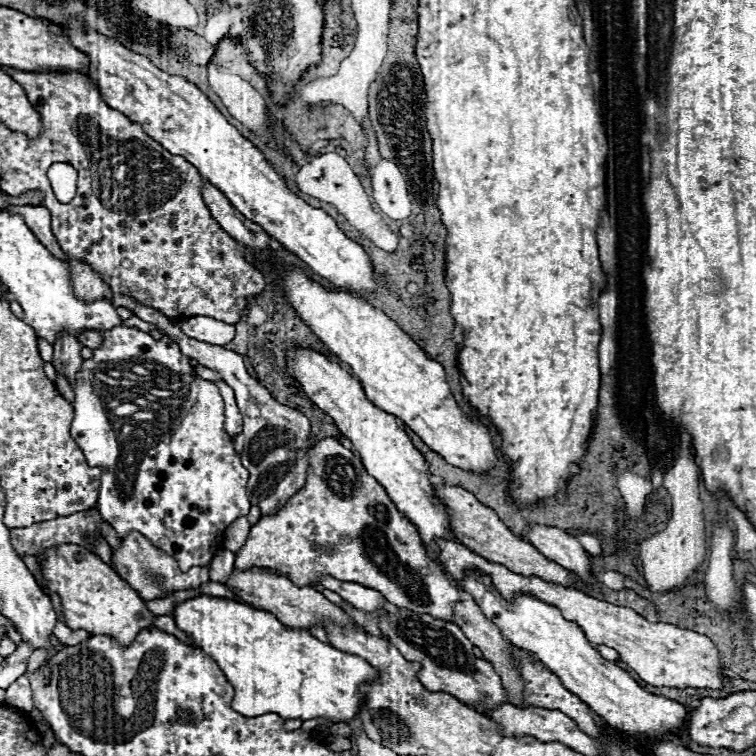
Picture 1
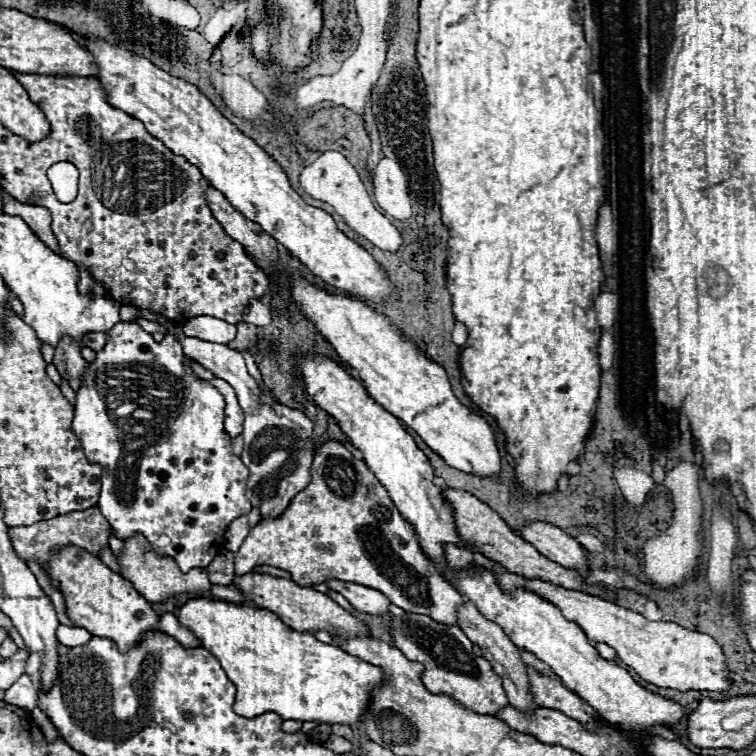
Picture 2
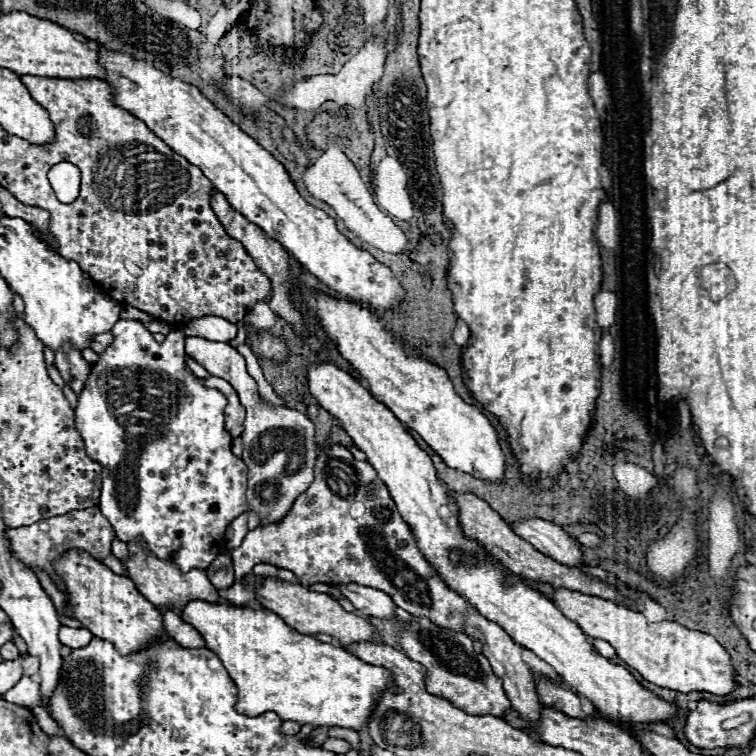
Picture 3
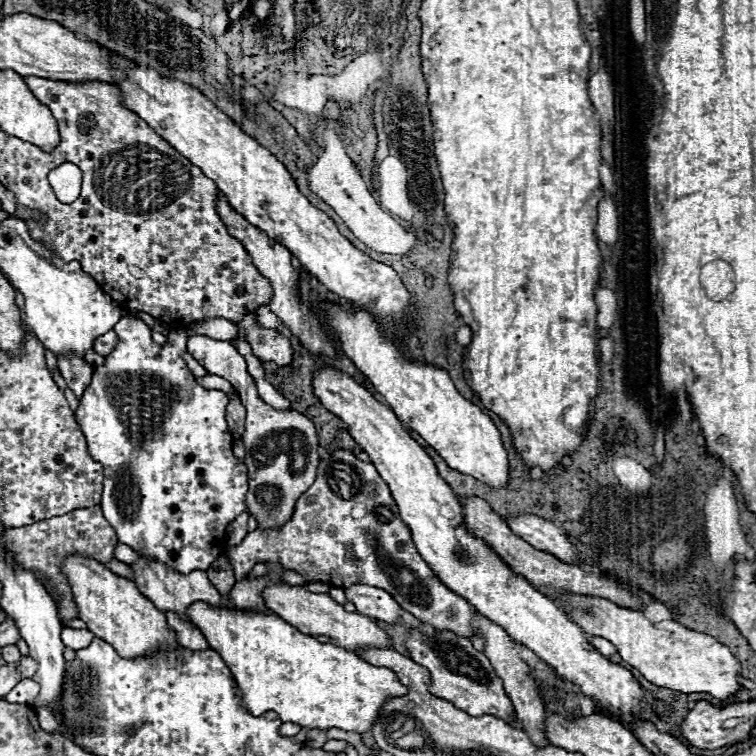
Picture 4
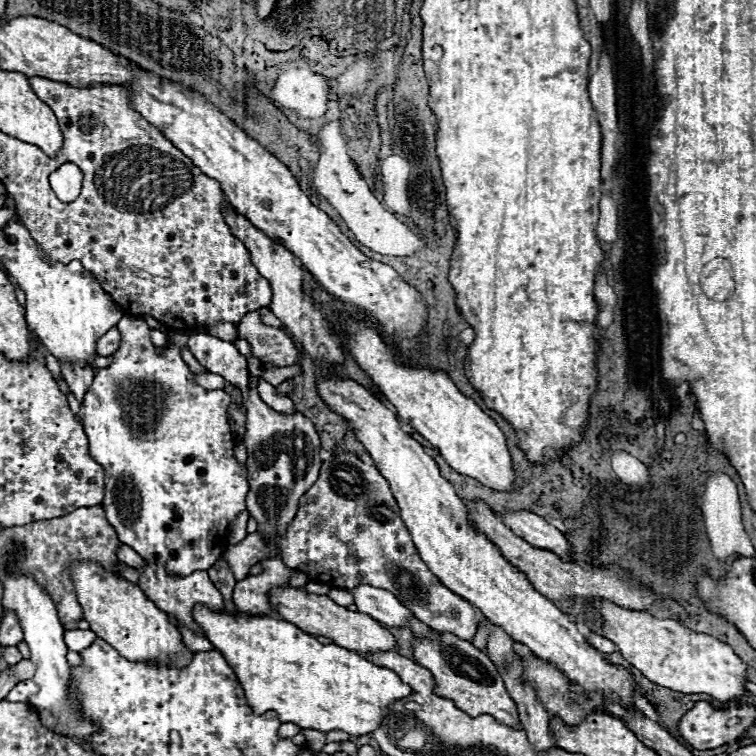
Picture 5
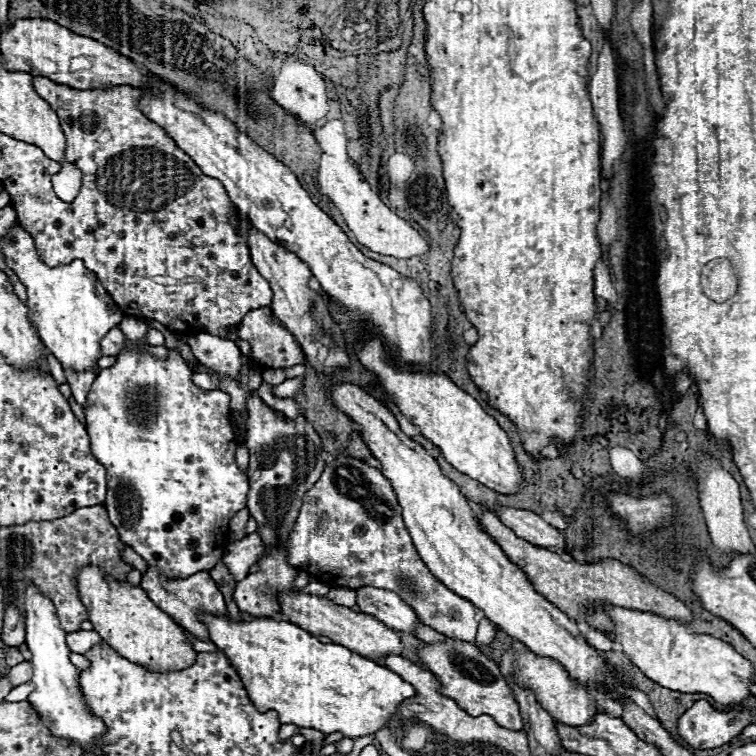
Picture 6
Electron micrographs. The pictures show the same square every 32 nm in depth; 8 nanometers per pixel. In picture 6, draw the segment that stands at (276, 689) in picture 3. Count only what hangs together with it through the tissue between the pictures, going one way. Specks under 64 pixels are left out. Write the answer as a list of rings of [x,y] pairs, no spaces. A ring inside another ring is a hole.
[[[200,612],[198,620],[208,628],[210,640],[226,654],[230,666],[238,672],[246,694],[258,712],[276,710],[282,724],[296,724],[300,728],[314,728],[324,734],[342,732],[348,738],[360,738],[376,734],[394,714],[402,700],[412,698],[414,688],[404,682],[396,672],[380,666],[360,654],[350,652],[340,644],[322,644],[316,636],[298,628],[292,622],[276,618],[254,618],[234,622],[228,616],[214,616]]]

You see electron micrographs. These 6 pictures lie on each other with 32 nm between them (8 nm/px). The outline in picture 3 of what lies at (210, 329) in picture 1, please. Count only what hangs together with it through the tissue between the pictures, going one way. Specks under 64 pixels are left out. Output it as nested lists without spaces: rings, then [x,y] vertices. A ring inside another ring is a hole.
[[[204,316],[198,320],[190,320],[184,326],[186,336],[200,336],[212,342],[230,342],[236,338],[236,324],[230,324],[228,320],[216,318],[216,316]]]

